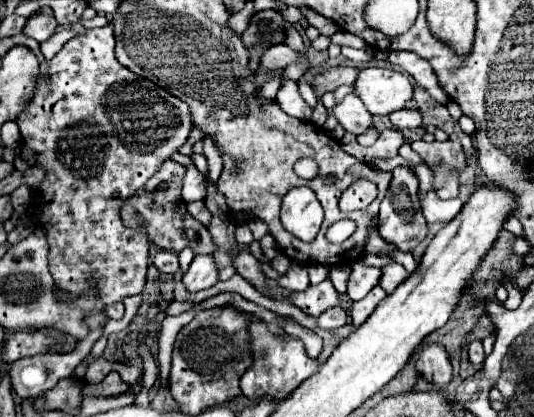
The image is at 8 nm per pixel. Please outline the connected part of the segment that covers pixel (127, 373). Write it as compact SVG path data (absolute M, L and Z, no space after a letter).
M117 364L115 370L121 374L121 378L123 378L127 384L137 384L137 380L139 380L139 376L141 376L141 372L139 372L137 368L127 368L125 364Z

